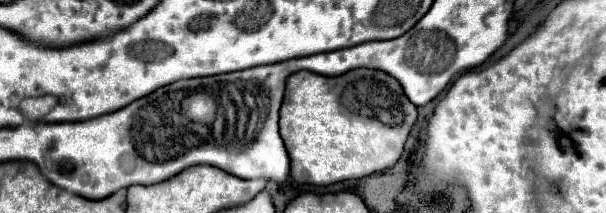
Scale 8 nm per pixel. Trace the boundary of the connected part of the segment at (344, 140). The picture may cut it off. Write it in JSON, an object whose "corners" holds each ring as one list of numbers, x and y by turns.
{"corners":[[307,70,287,78,279,112,279,132,291,158,291,178,299,184,329,186,391,168,399,160,409,130,415,124,415,114,413,122,407,120,401,126,387,126,349,112,339,104,341,82,339,78,327,78]]}

